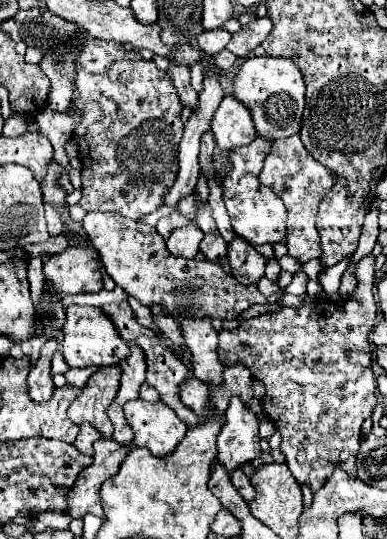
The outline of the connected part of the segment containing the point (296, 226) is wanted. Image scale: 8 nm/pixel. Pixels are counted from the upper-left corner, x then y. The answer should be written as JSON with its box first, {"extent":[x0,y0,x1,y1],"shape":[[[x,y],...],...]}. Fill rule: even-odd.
{"extent":[259,135,335,263],"shape":[[[293,135],[287,139],[273,141],[271,153],[267,155],[265,165],[259,173],[259,181],[265,187],[271,187],[271,191],[275,191],[275,195],[279,195],[287,207],[289,217],[287,217],[285,241],[287,241],[291,257],[295,257],[299,263],[307,263],[313,257],[319,259],[321,247],[319,247],[319,231],[315,227],[315,215],[317,215],[319,203],[323,201],[325,193],[329,193],[331,187],[335,185],[335,175],[331,175],[331,171],[327,171],[327,167],[317,163],[307,153],[299,135]]]}

